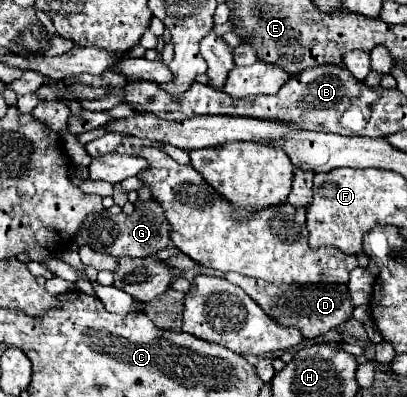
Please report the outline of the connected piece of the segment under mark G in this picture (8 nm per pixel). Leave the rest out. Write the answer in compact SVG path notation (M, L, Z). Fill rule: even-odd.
M148 199L148 201L138 201L134 213L126 215L110 215L108 221L102 215L90 215L78 235L74 237L76 245L90 245L96 251L108 253L112 257L148 257L148 255L156 255L158 251L162 251L164 247L172 245L170 239L170 223L164 215L164 209L160 207L160 203L156 203L156 199ZM96 225L96 227L94 227Z

